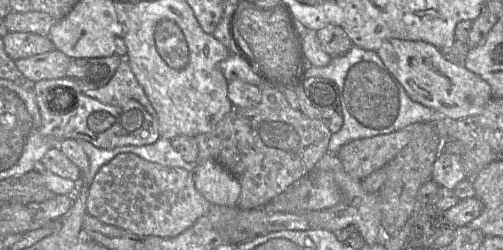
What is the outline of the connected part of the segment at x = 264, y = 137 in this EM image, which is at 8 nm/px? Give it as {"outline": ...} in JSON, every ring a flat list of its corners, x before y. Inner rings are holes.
{"outline":[[267,87,261,91,261,101,250,108,232,106,231,111,210,132,197,135,198,156,195,164,215,161,229,171,241,185,237,206,241,209,262,208,293,183,311,173,316,163,328,152,332,133,326,121,311,119,293,109,283,92]]}

